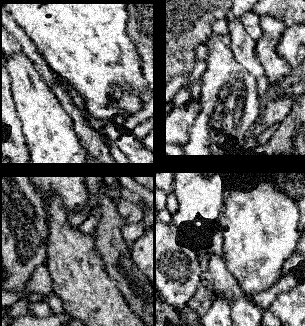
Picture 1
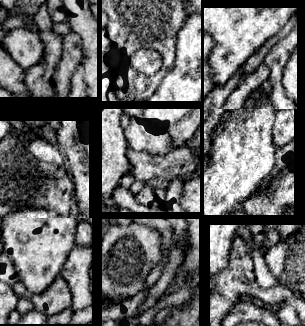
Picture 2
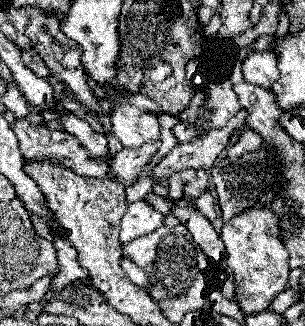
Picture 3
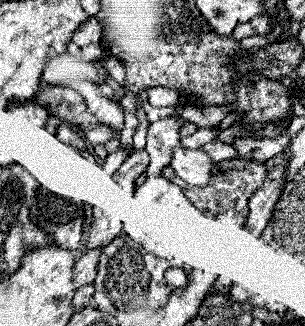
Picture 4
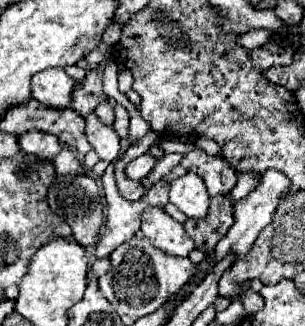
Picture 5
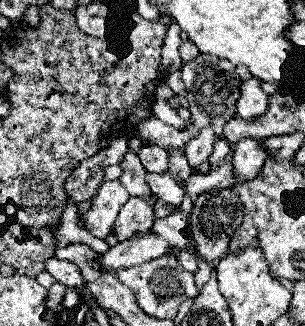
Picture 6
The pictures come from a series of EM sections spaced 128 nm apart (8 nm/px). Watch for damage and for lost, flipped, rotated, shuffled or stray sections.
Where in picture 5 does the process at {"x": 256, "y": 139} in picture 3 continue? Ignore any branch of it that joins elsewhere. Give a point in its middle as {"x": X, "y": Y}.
{"x": 65, "y": 163}

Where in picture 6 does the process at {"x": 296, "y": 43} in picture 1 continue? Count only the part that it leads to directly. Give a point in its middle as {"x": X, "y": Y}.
{"x": 252, "y": 102}

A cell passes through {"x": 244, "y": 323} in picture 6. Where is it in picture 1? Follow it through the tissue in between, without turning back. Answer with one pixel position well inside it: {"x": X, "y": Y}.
{"x": 260, "y": 224}

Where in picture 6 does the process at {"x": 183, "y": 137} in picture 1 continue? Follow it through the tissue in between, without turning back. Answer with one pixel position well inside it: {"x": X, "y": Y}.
{"x": 110, "y": 196}

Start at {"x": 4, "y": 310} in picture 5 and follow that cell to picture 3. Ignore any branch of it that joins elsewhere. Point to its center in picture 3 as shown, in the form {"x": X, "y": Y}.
{"x": 284, "y": 300}

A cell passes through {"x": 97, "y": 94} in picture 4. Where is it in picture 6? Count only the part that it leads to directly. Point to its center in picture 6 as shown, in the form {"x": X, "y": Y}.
{"x": 197, "y": 150}

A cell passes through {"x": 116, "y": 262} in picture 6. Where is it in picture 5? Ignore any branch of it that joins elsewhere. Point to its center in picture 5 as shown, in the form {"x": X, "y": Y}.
{"x": 162, "y": 231}

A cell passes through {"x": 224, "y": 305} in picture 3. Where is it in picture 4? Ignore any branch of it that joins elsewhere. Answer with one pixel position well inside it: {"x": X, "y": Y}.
{"x": 81, "y": 300}

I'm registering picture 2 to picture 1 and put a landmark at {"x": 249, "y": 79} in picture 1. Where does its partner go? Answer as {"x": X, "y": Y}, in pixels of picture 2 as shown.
{"x": 63, "y": 74}

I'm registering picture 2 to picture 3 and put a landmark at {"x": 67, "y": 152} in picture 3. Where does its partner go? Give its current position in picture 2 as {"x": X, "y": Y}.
{"x": 226, "y": 149}

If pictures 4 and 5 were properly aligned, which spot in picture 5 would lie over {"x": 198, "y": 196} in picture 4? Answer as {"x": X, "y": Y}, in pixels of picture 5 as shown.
{"x": 187, "y": 217}

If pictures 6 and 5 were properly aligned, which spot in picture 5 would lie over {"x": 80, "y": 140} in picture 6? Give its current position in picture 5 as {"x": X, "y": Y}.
{"x": 224, "y": 140}

